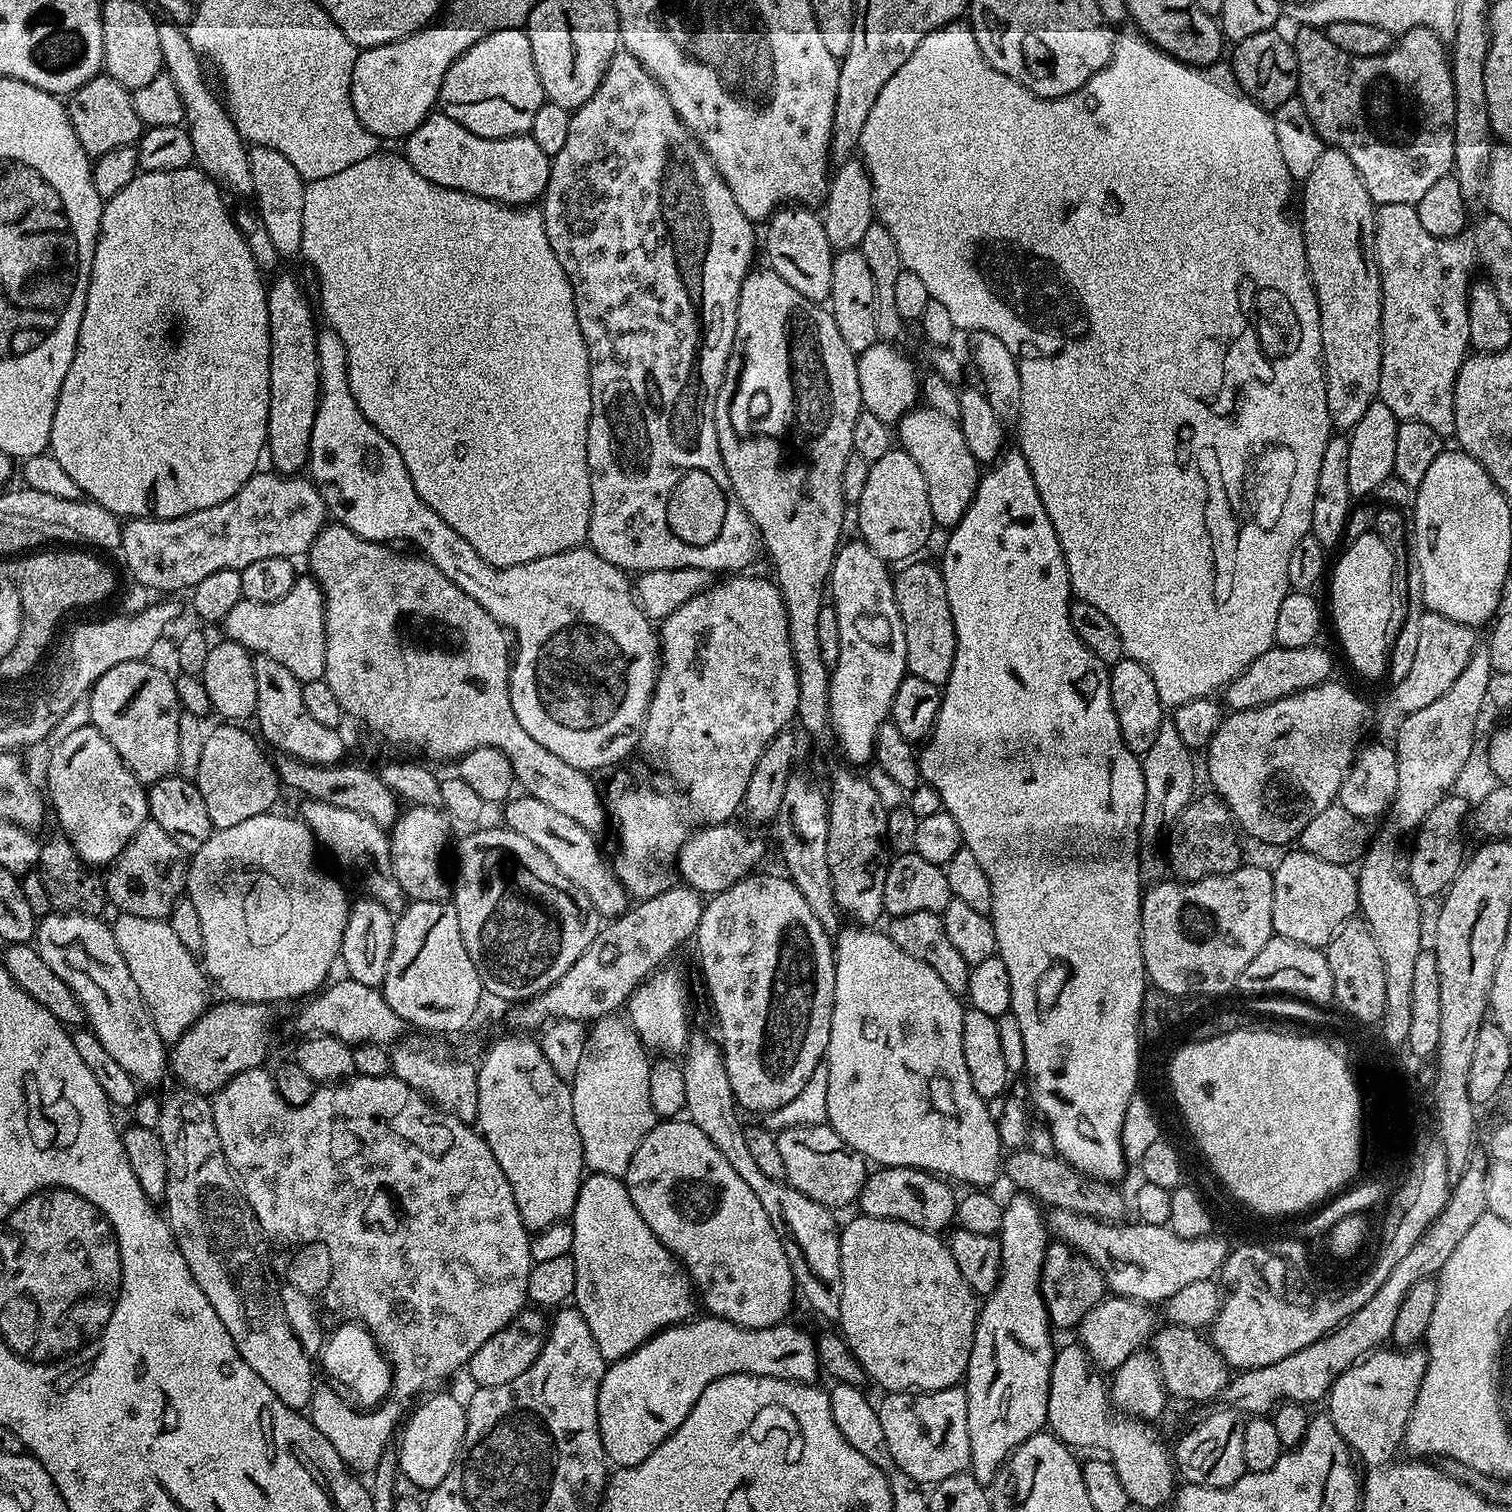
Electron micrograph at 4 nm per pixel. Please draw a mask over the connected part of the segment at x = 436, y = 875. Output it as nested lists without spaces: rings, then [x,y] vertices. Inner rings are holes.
[[[421,804],[401,811],[390,829],[392,846],[392,872],[409,901],[438,902],[453,895],[454,884],[444,873],[444,847],[448,844],[449,821],[443,811]]]

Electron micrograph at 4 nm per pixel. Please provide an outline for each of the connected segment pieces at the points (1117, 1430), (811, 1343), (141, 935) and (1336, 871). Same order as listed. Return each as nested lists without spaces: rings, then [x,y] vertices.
[[[1061,1347],[1052,1364],[1047,1427],[1069,1446],[1077,1449],[1101,1448],[1104,1451],[1101,1453],[1115,1466],[1118,1478],[1122,1486],[1126,1486],[1126,1494],[1133,1505],[1163,1509],[1171,1501],[1178,1484],[1178,1472],[1169,1445],[1167,1448],[1160,1441],[1151,1423],[1127,1418],[1117,1411],[1105,1377],[1103,1380],[1100,1376],[1092,1376],[1094,1365],[1088,1359],[1088,1353],[1083,1347],[1075,1347]]]
[[[704,1314],[701,1320],[696,1319],[662,1329],[629,1356],[613,1360],[605,1367],[602,1386],[598,1390],[598,1426],[604,1455],[613,1465],[633,1468],[638,1466],[638,1462],[650,1458],[650,1454],[654,1454],[654,1450],[658,1450],[658,1446],[662,1446],[662,1442],[666,1442],[666,1438],[670,1438],[682,1422],[686,1422],[686,1414],[694,1410],[694,1402],[702,1398],[702,1390],[718,1378],[745,1372],[751,1376],[769,1376],[797,1384],[815,1385],[819,1381],[816,1379],[821,1379],[817,1337],[811,1336],[804,1328],[795,1328],[792,1322],[775,1324],[773,1328],[743,1328],[711,1314]]]
[[[123,914],[115,918],[117,920],[110,924],[114,942],[118,942],[118,950],[126,966],[130,966],[130,978],[134,978],[134,983],[142,994],[144,1005],[154,1022],[154,1030],[158,1030],[165,1042],[174,1042],[186,1034],[186,1030],[190,1030],[204,1009],[209,1007],[209,981],[205,969],[194,953],[182,946],[178,934],[174,934],[167,920]]]
[[[1294,850],[1286,853],[1277,862],[1276,868],[1271,869],[1271,874],[1274,882],[1272,931],[1275,935],[1290,942],[1298,942],[1302,946],[1324,950],[1338,934],[1338,930],[1342,930],[1342,926],[1346,926],[1346,922],[1357,915],[1360,906],[1360,882],[1357,873],[1349,865],[1334,865],[1333,862],[1316,858],[1314,854]]]

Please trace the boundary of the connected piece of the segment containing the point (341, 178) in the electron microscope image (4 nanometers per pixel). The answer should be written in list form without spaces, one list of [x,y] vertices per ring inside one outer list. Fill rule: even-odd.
[[[378,150],[374,154],[370,154],[370,158],[362,158],[362,162],[354,162],[354,166],[342,170],[342,174],[330,174],[330,178],[318,178],[307,185],[305,201],[302,205],[300,252],[312,263],[312,268],[316,271],[317,278],[320,279],[320,308],[324,311],[325,318],[328,319],[327,327],[336,332],[338,338],[342,338],[342,342],[346,342],[348,351],[346,387],[352,391],[353,401],[351,403],[358,410],[362,410],[362,414],[366,414],[368,421],[396,447],[398,454],[402,454],[402,462],[406,462],[406,470],[410,474],[418,494],[426,502],[426,506],[430,510],[434,510],[434,514],[441,516],[450,525],[455,535],[466,538],[466,542],[470,542],[470,546],[474,546],[474,550],[478,550],[478,554],[482,554],[482,558],[486,558],[486,562],[490,562],[495,568],[518,566],[526,562],[534,562],[538,558],[546,558],[550,554],[581,547],[587,541],[588,527],[592,517],[590,474],[586,458],[586,438],[592,413],[590,366],[588,365],[586,342],[582,338],[582,330],[578,326],[578,318],[574,310],[572,287],[568,281],[568,275],[562,270],[562,266],[558,266],[558,258],[554,258],[554,250],[550,250],[550,238],[546,238],[543,211],[536,206],[505,206],[499,204],[497,200],[483,200],[481,196],[475,196],[469,192],[438,186],[434,182],[422,178],[422,174],[418,174],[418,170],[414,170],[414,166],[410,166],[408,159],[401,153],[399,156],[396,152]]]

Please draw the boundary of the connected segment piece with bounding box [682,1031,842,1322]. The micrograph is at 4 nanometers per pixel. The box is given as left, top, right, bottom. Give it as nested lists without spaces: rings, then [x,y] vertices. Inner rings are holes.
[[[693,1031],[684,1046],[682,1067],[686,1084],[684,1107],[687,1119],[698,1126],[698,1130],[702,1130],[702,1134],[706,1134],[706,1138],[710,1138],[714,1146],[718,1146],[722,1158],[726,1158],[726,1162],[734,1166],[735,1172],[742,1177],[742,1182],[746,1182],[746,1186],[754,1190],[758,1202],[762,1202],[762,1210],[766,1210],[774,1230],[786,1241],[784,1249],[792,1266],[792,1276],[796,1279],[799,1295],[801,1292],[805,1302],[822,1317],[832,1322],[839,1321],[842,1258],[841,1225],[836,1224],[837,1213],[824,1204],[814,1202],[814,1198],[806,1198],[806,1194],[784,1180],[775,1180],[762,1174],[758,1162],[754,1162],[754,1154],[750,1154],[745,1127],[740,1126],[741,1113],[730,1090],[730,1078],[726,1078],[724,1053],[713,1037],[711,1040],[706,1033]]]

